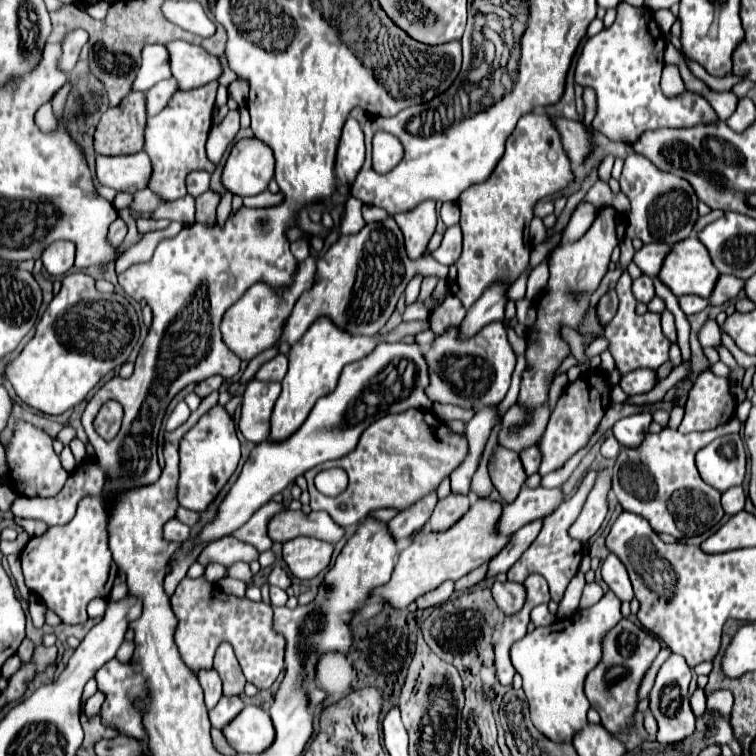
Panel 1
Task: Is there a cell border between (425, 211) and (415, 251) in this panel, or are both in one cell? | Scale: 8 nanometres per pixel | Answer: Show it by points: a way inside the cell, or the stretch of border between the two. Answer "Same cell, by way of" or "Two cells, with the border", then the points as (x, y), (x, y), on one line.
Same cell, by way of (417, 235)

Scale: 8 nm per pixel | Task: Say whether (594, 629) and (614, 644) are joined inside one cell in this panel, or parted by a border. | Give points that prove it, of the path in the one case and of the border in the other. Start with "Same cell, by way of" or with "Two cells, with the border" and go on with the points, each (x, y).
Two cells, with the border (590, 709), (589, 699), (585, 696), (584, 691), (585, 678), (601, 661), (602, 643), (605, 634), (624, 618)

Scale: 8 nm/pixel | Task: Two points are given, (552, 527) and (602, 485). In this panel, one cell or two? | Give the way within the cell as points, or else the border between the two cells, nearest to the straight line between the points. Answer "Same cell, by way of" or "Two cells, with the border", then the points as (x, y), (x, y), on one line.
Two cells, with the border (586, 544), (572, 539), (569, 534), (569, 528), (581, 513), (581, 508), (583, 508), (583, 504), (595, 483), (597, 469)

